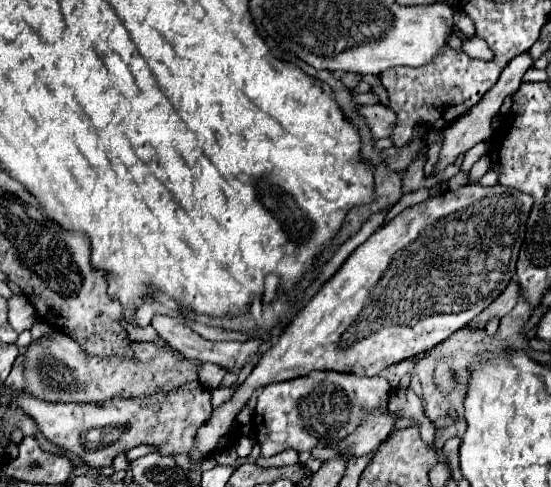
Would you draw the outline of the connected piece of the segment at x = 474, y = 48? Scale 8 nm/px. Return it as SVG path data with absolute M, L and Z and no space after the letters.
M472 36L472 38L464 40L462 50L466 50L468 56L472 56L472 58L482 58L482 60L492 58L492 52L486 48L486 42L482 38L478 38L478 36Z

